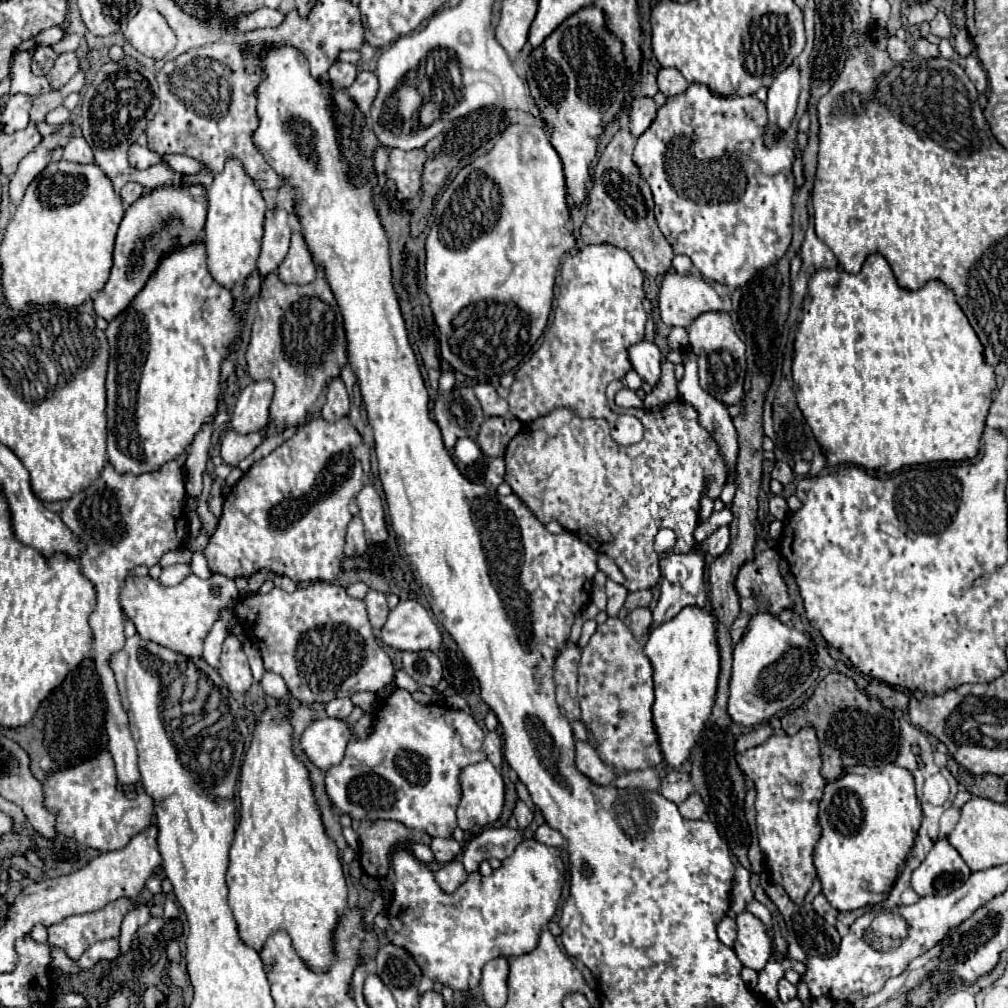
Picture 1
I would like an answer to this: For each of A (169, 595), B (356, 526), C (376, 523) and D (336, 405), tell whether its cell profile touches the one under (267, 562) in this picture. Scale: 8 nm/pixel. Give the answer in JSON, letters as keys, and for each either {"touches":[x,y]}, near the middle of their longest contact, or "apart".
{"A":{"touches":[224,575]},"B":{"touches":[345,534]},"C":{"touches":[356,496]},"D":{"touches":[332,421]}}

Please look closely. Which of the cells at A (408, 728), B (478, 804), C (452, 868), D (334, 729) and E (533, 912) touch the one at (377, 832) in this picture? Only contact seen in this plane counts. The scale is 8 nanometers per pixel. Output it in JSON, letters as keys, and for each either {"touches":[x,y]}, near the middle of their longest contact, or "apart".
{"A":{"touches":[396,821]},"B":"apart","C":"apart","D":"apart","E":{"touches":[393,852]}}

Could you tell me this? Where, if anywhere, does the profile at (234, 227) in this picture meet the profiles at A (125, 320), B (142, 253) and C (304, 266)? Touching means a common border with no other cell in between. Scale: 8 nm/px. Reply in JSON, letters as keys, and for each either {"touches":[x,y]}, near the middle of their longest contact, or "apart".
{"A":{"touches":[210,272]},"B":{"touches":[206,215]},"C":"apart"}

